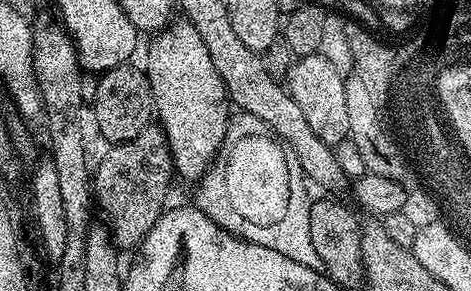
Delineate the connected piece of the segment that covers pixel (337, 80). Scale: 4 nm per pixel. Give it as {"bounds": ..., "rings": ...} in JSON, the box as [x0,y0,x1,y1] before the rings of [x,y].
{"bounds":[288,52,350,147],"rings":[[[320,52],[307,57],[299,57],[290,66],[288,72],[288,92],[300,111],[304,111],[304,119],[308,119],[308,127],[326,145],[336,147],[350,136],[348,127],[348,106],[344,99],[347,78],[342,70],[333,66]]]}

